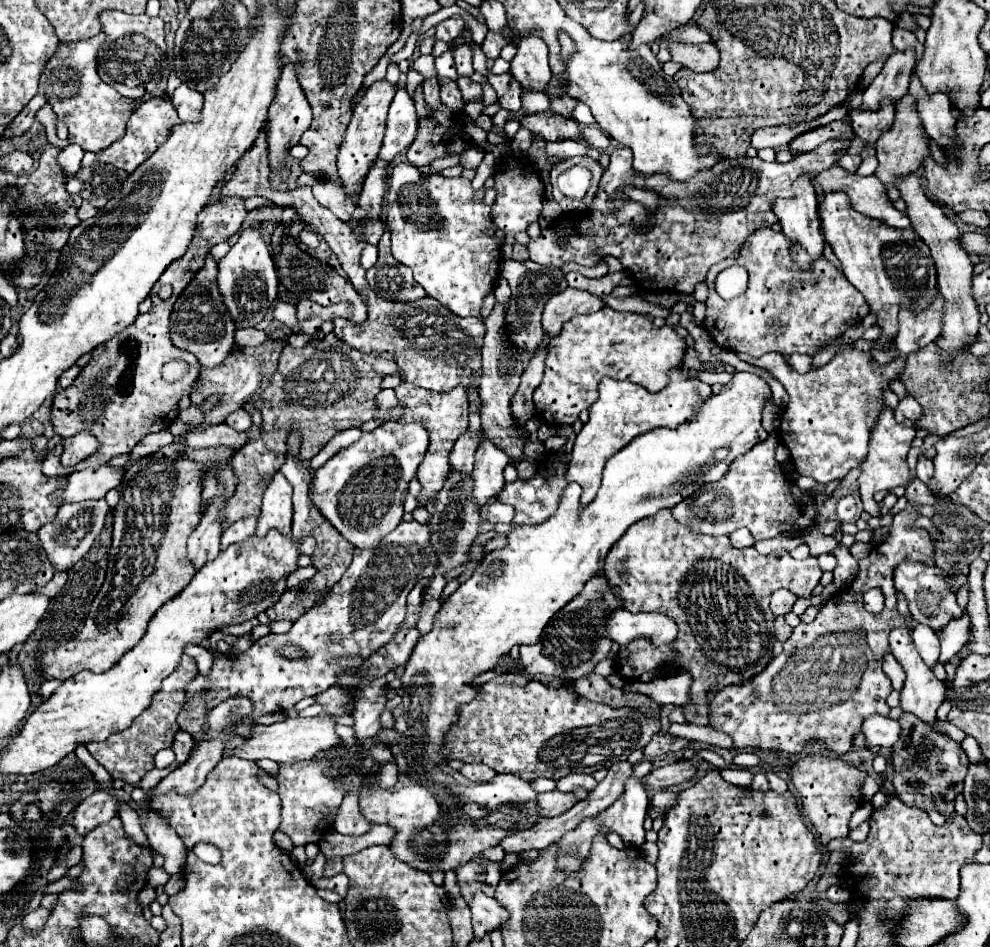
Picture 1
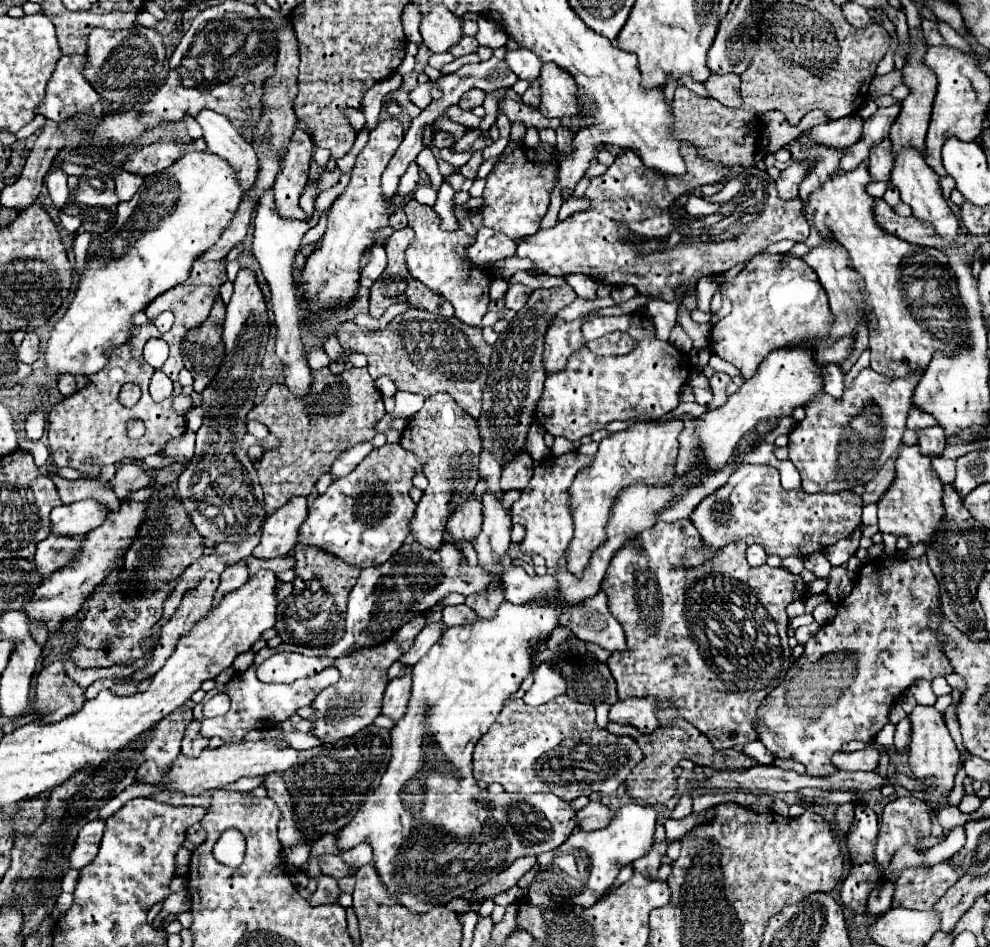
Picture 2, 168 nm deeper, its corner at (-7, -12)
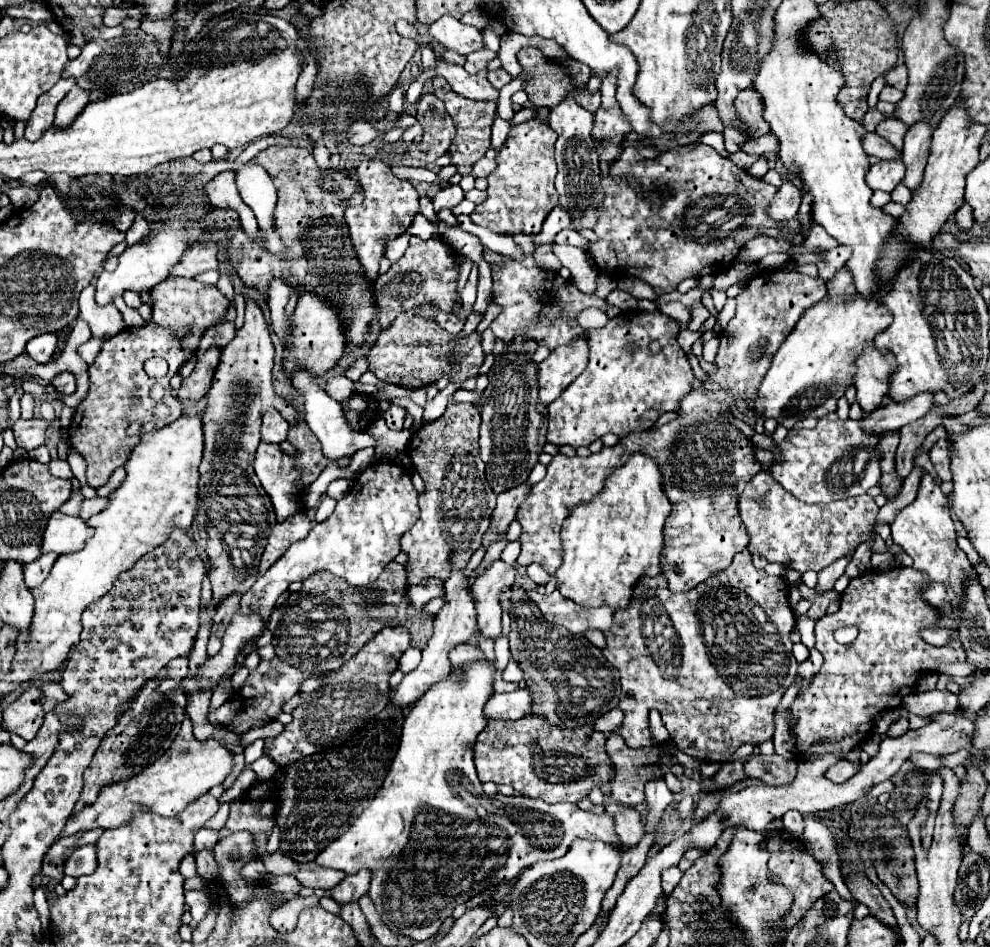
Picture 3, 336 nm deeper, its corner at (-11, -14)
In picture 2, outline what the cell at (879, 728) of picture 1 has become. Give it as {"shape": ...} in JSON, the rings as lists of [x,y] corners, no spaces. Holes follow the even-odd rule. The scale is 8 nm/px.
{"shape":[[[867,745],[865,749],[855,751],[855,753],[839,751],[833,755],[833,765],[841,771],[875,771],[875,767],[879,765],[881,753],[887,753],[887,747]]]}

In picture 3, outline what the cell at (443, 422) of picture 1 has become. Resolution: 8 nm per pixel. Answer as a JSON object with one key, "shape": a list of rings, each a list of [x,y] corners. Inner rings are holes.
{"shape":[[[451,396],[445,415],[433,423],[425,423],[419,431],[413,433],[407,445],[411,463],[425,481],[425,491],[419,495],[421,517],[401,539],[401,551],[407,555],[407,563],[405,563],[407,585],[427,583],[427,579],[431,577],[445,581],[449,579],[453,569],[467,567],[471,555],[481,545],[483,533],[489,529],[489,517],[495,507],[495,493],[491,491],[485,479],[485,463],[481,461],[481,455],[479,455],[477,439],[479,439],[480,425],[481,415],[473,407],[473,403],[455,404]]]}

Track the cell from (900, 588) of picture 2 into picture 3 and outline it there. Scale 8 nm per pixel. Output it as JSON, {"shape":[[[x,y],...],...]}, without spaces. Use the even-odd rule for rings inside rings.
{"shape":[[[895,567],[889,571],[869,571],[861,577],[855,577],[849,581],[847,589],[841,595],[841,609],[837,613],[829,613],[815,625],[815,637],[817,637],[817,649],[823,655],[825,663],[821,667],[821,673],[813,679],[811,687],[807,689],[807,707],[797,709],[791,707],[787,713],[787,721],[791,731],[795,733],[797,749],[803,755],[847,755],[851,749],[861,745],[873,729],[873,719],[887,707],[899,707],[903,703],[903,697],[911,693],[911,687],[915,689],[915,683],[921,675],[921,669],[935,671],[941,663],[963,663],[965,661],[965,649],[961,643],[953,641],[947,647],[933,647],[925,643],[919,637],[919,629],[923,625],[931,625],[937,621],[937,611],[929,607],[919,591],[927,585],[927,575],[913,569],[913,567]],[[855,625],[859,629],[859,635],[849,645],[839,645],[833,639],[835,629]]]}

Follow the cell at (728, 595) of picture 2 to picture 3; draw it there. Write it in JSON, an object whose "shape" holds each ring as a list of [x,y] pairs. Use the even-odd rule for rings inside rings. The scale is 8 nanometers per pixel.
{"shape":[[[745,549],[735,555],[733,559],[733,571],[723,571],[717,577],[709,577],[703,585],[697,585],[689,593],[671,593],[667,587],[667,581],[663,575],[659,577],[643,577],[635,585],[633,591],[633,601],[627,609],[617,611],[613,615],[613,625],[611,631],[605,633],[607,645],[603,649],[603,657],[619,669],[621,673],[621,695],[631,695],[631,699],[641,699],[641,703],[647,703],[647,709],[657,709],[663,717],[663,725],[671,733],[671,739],[677,743],[677,747],[705,763],[725,763],[731,759],[731,755],[743,745],[743,743],[753,743],[759,745],[763,741],[769,741],[773,737],[773,715],[775,709],[783,697],[783,693],[793,685],[797,677],[797,661],[791,653],[791,631],[795,627],[795,615],[793,609],[789,607],[787,601],[787,581],[783,577],[771,577],[763,569],[755,569],[751,563],[751,553]]]}

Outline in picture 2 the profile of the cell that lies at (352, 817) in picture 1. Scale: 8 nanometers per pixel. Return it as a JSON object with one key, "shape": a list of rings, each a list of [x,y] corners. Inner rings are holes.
{"shape":[[[363,843],[363,845],[355,845],[355,849],[347,849],[347,853],[341,853],[341,857],[345,863],[349,863],[353,867],[363,867],[363,865],[371,863],[373,849],[367,843]]]}

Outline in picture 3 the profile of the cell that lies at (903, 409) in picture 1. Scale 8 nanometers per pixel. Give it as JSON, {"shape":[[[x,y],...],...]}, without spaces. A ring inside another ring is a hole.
{"shape":[[[945,439],[937,441],[937,445],[931,449],[929,457],[931,457],[931,463],[935,465],[935,471],[937,471],[939,479],[941,479],[941,481],[951,481],[951,469],[949,469],[949,461],[951,461],[949,443],[947,443]]]}

